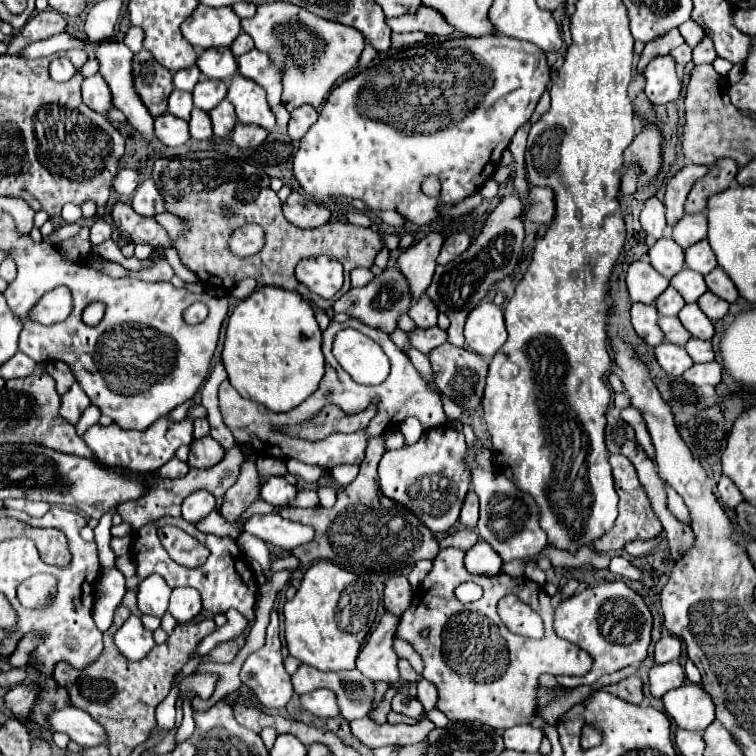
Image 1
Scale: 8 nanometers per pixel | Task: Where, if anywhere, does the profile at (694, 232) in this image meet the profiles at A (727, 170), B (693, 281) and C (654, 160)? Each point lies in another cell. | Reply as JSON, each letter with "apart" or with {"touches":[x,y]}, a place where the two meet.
{"A":{"touches":[694,212]},"B":"apart","C":"apart"}

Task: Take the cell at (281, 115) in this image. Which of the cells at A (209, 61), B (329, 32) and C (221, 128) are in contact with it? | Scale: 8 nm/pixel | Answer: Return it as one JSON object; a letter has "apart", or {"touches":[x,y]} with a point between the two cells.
{"A":{"touches":[237,65]},"B":{"touches":[280,76]},"C":"apart"}

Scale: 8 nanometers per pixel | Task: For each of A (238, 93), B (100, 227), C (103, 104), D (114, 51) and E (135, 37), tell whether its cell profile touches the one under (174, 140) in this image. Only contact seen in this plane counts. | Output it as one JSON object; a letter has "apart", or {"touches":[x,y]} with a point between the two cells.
{"A":"apart","B":"apart","C":"apart","D":{"touches":[153,127]},"E":"apart"}

